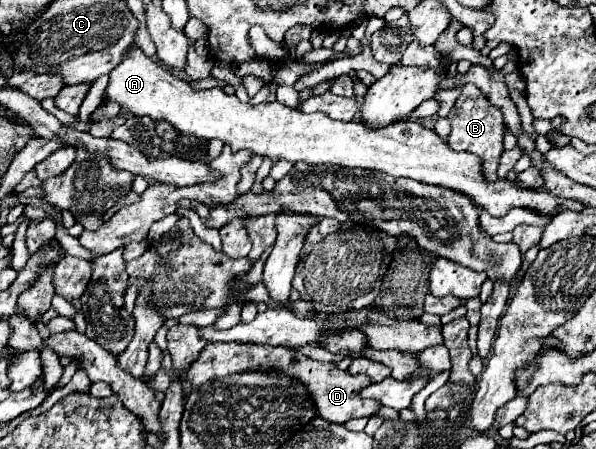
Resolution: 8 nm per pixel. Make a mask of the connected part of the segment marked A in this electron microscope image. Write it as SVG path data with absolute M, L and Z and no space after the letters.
M132 46L120 66L110 72L106 100L118 102L124 110L136 116L150 116L152 120L166 120L178 132L196 138L218 138L232 150L252 150L272 160L290 160L306 164L334 164L342 168L364 168L384 172L392 178L412 178L422 184L442 186L456 190L474 200L490 216L504 216L512 208L528 208L542 216L556 216L562 210L580 210L574 200L562 200L546 190L528 190L508 178L486 182L482 160L472 152L454 152L438 138L434 130L422 128L418 122L406 120L378 130L366 128L360 122L342 122L326 116L324 112L304 114L302 110L286 108L280 102L250 106L236 96L228 96L222 88L194 90L186 80L164 70L150 60L140 48Z

